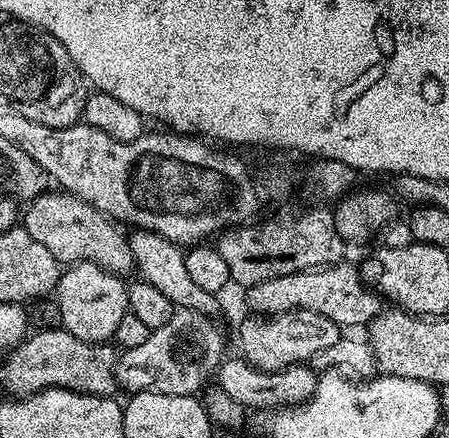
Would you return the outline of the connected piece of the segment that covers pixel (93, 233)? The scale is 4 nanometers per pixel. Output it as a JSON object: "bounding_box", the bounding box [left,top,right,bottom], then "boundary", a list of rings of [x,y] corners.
{"bounding_box":[20,193,134,276],"boundary":[[[54,193],[58,194],[41,194],[25,207],[20,222],[28,236],[44,244],[44,248],[48,248],[48,252],[52,252],[52,256],[60,264],[91,262],[110,274],[126,276],[126,273],[131,273],[134,258],[130,255],[127,239],[124,234],[122,238],[121,232],[118,231],[121,229],[106,215],[92,208],[92,204],[80,200],[75,194]]]}

